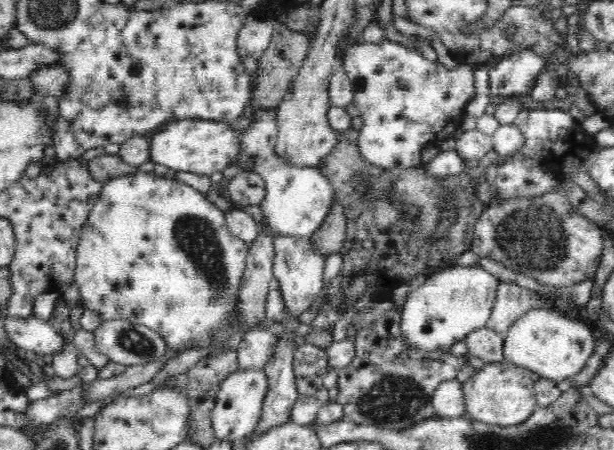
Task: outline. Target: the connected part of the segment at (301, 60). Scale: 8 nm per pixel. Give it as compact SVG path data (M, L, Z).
M277 23L269 42L269 47L261 54L255 72L251 74L252 90L250 102L252 110L275 110L290 94L295 78L303 70L310 52L308 36L291 31L291 28Z

